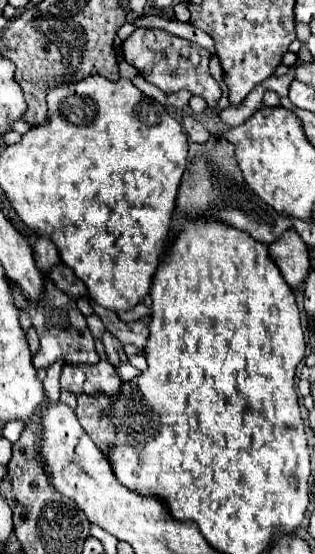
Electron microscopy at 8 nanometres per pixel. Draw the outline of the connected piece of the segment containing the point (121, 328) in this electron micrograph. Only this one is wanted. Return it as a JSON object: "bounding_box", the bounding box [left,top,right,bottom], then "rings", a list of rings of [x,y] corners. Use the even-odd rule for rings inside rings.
{"bounding_box":[91,301,149,347],"rings":[[[91,301],[91,305],[93,305],[93,311],[99,315],[99,319],[103,321],[103,325],[105,325],[123,345],[131,343],[131,345],[135,345],[135,347],[145,347],[147,335],[149,335],[149,319],[147,319],[147,317],[145,317],[145,319],[139,319],[139,321],[135,321],[135,323],[123,323],[123,321],[115,315],[115,311],[109,311],[109,309],[105,309],[105,307],[93,303],[93,301]]]}

